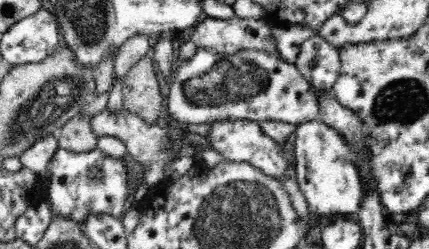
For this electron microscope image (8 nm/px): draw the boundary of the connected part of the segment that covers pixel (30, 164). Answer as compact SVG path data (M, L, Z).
M57 133L50 134L42 141L36 141L37 143L28 149L19 159L23 168L28 168L33 172L36 179L42 177L46 179L46 173L48 173L48 163L54 158L57 150L60 148Z

